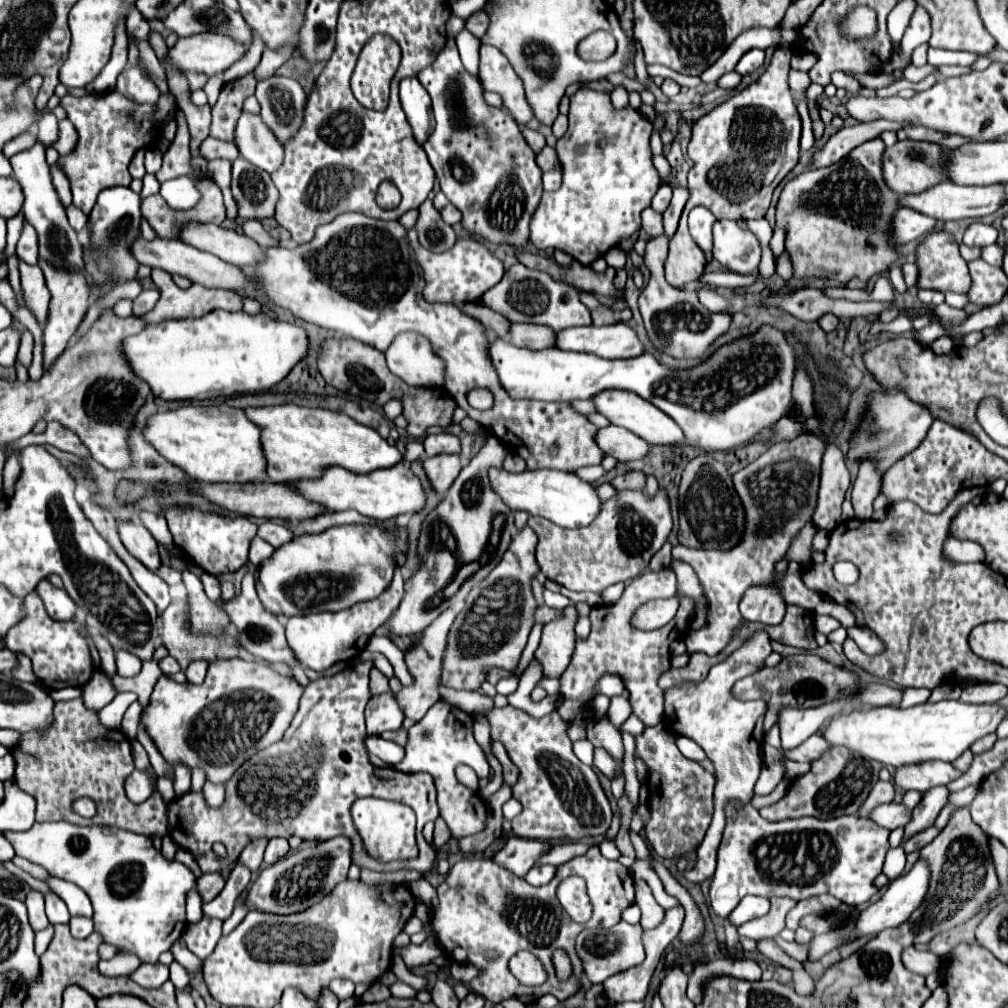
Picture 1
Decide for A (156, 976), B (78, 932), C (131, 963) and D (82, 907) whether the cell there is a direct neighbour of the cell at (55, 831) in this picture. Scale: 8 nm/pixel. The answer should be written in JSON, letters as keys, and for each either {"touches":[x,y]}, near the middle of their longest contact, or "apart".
{"A":{"touches":[150,962]},"B":{"touches":[93,924]},"C":{"touches":[133,953]},"D":{"touches":[80,888]}}

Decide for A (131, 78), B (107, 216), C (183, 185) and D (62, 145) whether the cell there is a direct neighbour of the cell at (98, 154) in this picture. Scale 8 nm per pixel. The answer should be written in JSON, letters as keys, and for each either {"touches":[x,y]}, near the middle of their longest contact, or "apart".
{"A":{"touches":[132,100]},"B":{"touches":[102,191]},"C":"apart","D":{"touches":[78,137]}}

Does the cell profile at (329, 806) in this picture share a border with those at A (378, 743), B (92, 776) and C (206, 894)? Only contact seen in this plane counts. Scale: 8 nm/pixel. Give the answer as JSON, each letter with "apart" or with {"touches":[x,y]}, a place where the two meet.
{"A":{"touches":[365,743]},"B":{"touches":[167,820]},"C":{"touches":[211,871]}}

